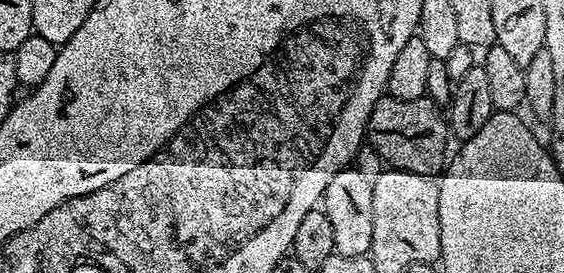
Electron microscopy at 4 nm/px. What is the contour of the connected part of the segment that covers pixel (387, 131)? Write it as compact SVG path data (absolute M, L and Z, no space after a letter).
M385 93L371 109L367 144L393 169L435 176L445 164L444 153L448 140L447 124L441 112L440 115L438 112L439 108L431 98L423 96L418 100L400 100Z

